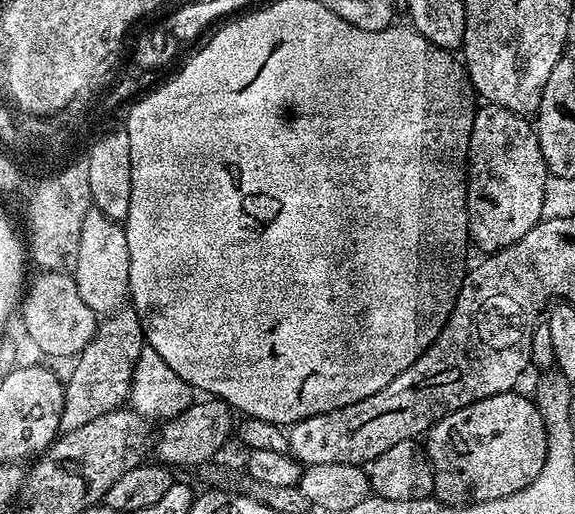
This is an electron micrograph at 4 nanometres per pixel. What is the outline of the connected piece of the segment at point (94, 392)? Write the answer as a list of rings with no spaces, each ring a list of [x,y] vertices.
[[[131,308],[113,310],[99,319],[92,339],[71,363],[72,371],[64,382],[64,407],[60,417],[61,431],[82,428],[94,416],[121,409],[128,400],[128,385],[140,353],[144,351],[144,329],[140,317]]]

